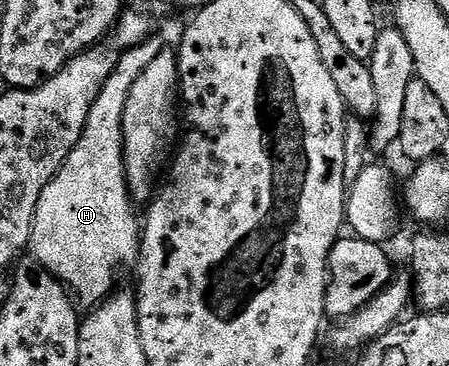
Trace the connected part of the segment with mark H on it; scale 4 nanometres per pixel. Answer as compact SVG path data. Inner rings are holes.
M92 105L87 121L75 139L75 147L68 152L67 159L59 166L59 171L56 174L54 171L44 181L43 189L35 199L29 250L30 253L35 253L32 254L34 261L40 262L64 286L74 291L77 298L79 293L80 303L83 301L98 304L108 297L107 293L115 282L115 269L126 258L136 257L141 241L141 226L138 221L135 223L135 214L131 211L133 195L127 188L127 171L123 165L120 107Z

